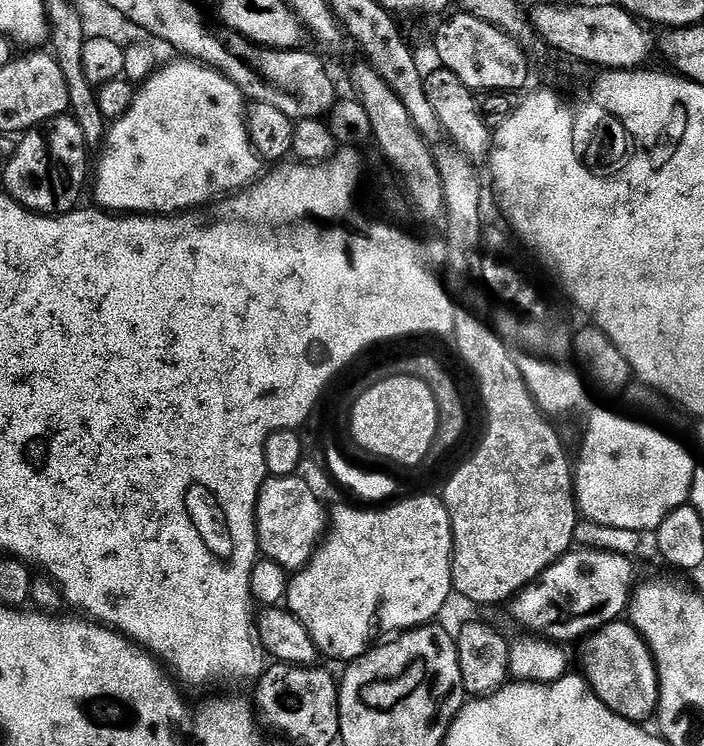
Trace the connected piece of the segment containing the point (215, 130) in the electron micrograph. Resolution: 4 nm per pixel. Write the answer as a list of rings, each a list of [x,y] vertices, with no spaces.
[[[176,58],[173,64],[157,67],[155,72],[139,85],[132,104],[125,110],[124,115],[111,121],[106,135],[99,149],[100,161],[94,164],[94,184],[96,180],[96,200],[101,209],[112,214],[188,214],[193,210],[200,210],[203,204],[219,201],[221,198],[231,197],[241,190],[256,183],[262,176],[262,161],[254,150],[248,137],[248,121],[246,119],[246,97],[240,88],[224,75],[219,68],[197,59]]]

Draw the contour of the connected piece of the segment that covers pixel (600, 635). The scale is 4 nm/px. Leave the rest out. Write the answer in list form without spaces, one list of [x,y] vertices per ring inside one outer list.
[[[617,622],[600,628],[587,637],[584,648],[584,669],[582,675],[594,694],[614,714],[626,718],[631,724],[643,725],[657,715],[660,707],[660,679],[656,673],[656,659],[648,648],[647,642],[641,638],[639,632],[628,622]]]

